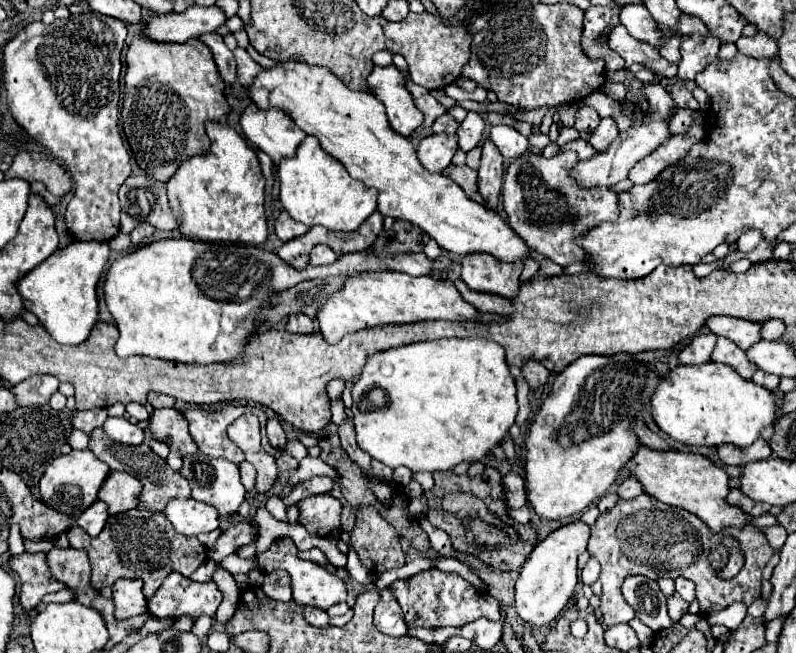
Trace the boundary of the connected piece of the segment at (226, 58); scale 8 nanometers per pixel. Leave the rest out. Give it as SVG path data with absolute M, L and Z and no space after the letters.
M206 34L202 36L202 42L206 42L212 52L214 52L214 60L218 60L218 70L220 76L226 84L234 84L236 80L236 62L234 62L234 54L226 48L224 40L220 34Z

